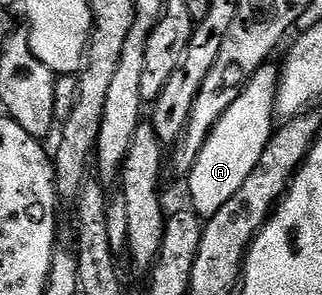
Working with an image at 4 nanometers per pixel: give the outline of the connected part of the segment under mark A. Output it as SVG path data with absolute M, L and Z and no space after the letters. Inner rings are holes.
M265 65L254 73L254 77L246 85L246 89L222 113L218 125L210 133L206 145L202 145L202 153L198 153L198 161L194 161L194 169L186 177L188 191L192 194L191 210L201 217L210 217L242 189L246 177L254 173L254 165L258 165L258 157L272 140L274 116L276 115L276 91L281 81L279 66Z

